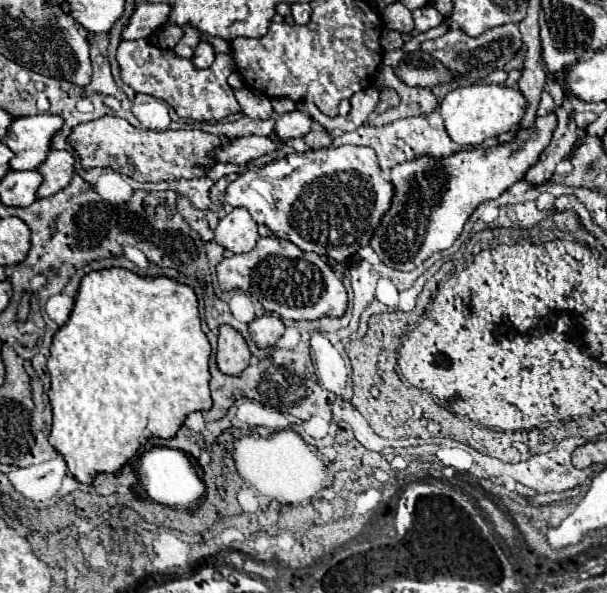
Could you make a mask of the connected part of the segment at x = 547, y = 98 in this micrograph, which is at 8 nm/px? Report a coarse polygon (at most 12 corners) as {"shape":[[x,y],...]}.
{"shape":[[542,92],[536,114],[546,116],[556,110],[552,96]]}

